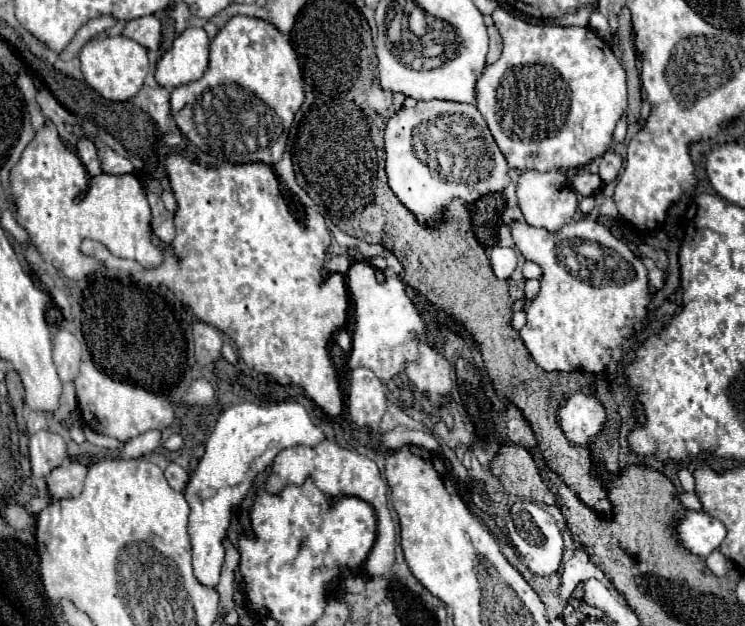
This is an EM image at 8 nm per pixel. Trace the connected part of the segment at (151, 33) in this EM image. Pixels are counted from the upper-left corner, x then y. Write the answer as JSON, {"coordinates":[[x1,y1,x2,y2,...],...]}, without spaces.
{"coordinates":[[154,15,132,19,126,23,124,35,138,41,148,49,160,49,162,43,162,25]]}

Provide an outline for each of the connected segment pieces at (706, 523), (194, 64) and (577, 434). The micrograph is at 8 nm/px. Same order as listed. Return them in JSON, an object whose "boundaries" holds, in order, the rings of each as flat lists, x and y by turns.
{"boundaries":[[[684,511,684,519,674,523,674,537,692,553,708,557,726,537,726,525,706,513]],[[200,27,186,29,178,35,158,63,156,81,164,89,174,89,192,81,198,81,208,67,208,37]],[[584,393,568,395,554,417,570,445,588,445,596,441,608,421,604,405,596,397]]]}

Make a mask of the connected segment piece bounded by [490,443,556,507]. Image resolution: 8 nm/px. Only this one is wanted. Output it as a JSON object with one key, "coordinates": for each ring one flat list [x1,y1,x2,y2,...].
{"coordinates":[[502,445,490,461,490,473,510,495,540,501,548,507,556,505,556,497,540,477,532,455,520,445]]}

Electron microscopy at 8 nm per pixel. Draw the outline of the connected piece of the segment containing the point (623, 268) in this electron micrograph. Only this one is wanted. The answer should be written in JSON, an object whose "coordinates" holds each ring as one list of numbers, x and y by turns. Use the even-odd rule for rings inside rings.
{"coordinates":[[584,217,566,223,556,233,534,229,526,223,512,223,512,237,520,253,528,261,534,261,544,269,544,275,540,279,540,295,526,309,528,323,520,329,520,337,534,361,544,371,572,371,582,367,590,373,606,371,612,377,620,357,632,347,634,333,642,329,642,321,648,317,646,305,650,303,650,291,644,263,602,223]]}

